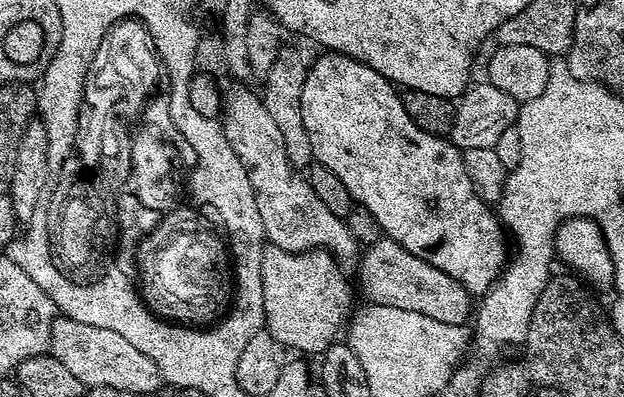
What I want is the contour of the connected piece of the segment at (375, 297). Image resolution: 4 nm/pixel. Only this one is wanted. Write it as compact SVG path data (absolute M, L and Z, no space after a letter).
M383 236L382 240L369 246L361 254L362 293L367 302L388 307L403 308L408 312L420 312L442 323L465 326L472 317L472 295L452 275L444 275L440 267L416 259L412 251L404 251L400 243L391 237Z

